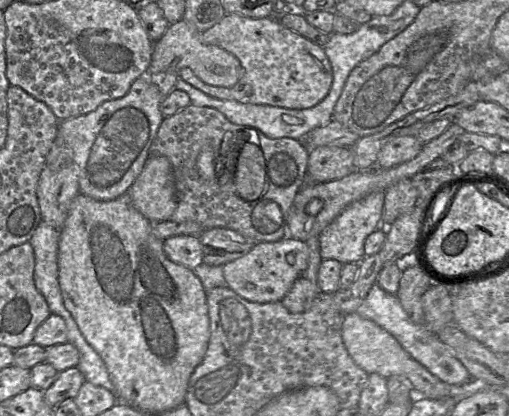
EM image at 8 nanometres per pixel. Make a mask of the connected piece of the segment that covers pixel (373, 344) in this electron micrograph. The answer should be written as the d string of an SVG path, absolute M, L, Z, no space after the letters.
M357 312L344 315L341 336L353 361L367 374L378 374L386 379L403 375L411 382L417 397L431 400L444 399L452 395L452 387L428 372L403 350L398 341L386 330Z

